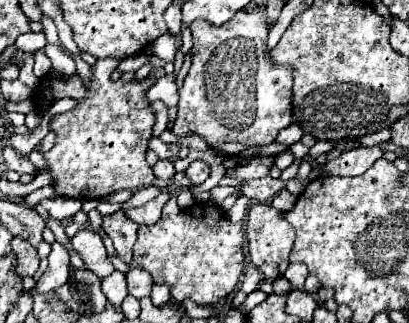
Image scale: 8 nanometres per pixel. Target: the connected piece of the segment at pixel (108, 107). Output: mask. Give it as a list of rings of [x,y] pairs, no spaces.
[[[99,58],[91,66],[89,86],[81,82],[77,72],[71,76],[45,74],[39,88],[33,92],[33,100],[39,108],[47,108],[61,98],[77,100],[73,110],[51,120],[49,128],[57,134],[57,142],[43,154],[49,164],[49,174],[55,178],[53,188],[59,196],[101,200],[117,190],[145,188],[155,180],[153,170],[145,160],[145,152],[155,124],[155,112],[147,100],[147,90],[157,82],[157,78],[149,76],[145,80],[113,82],[109,74],[117,64],[117,58]]]

